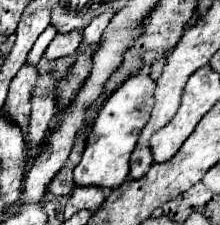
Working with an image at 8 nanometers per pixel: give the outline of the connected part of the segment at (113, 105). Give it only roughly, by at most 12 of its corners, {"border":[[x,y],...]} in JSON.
{"border":[[130,75],[100,107],[74,183],[120,187],[154,107]]}

